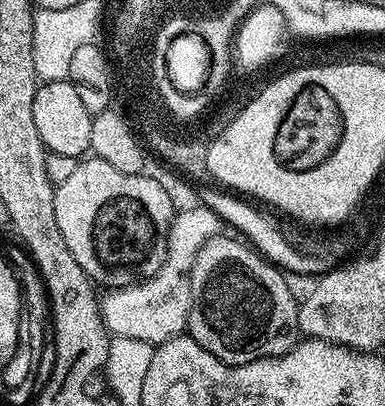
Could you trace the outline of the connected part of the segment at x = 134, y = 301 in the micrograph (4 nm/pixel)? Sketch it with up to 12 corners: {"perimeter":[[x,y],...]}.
{"perimeter":[[207,207],[178,210],[159,273],[100,296],[110,336],[186,334],[191,265],[222,234]]}

